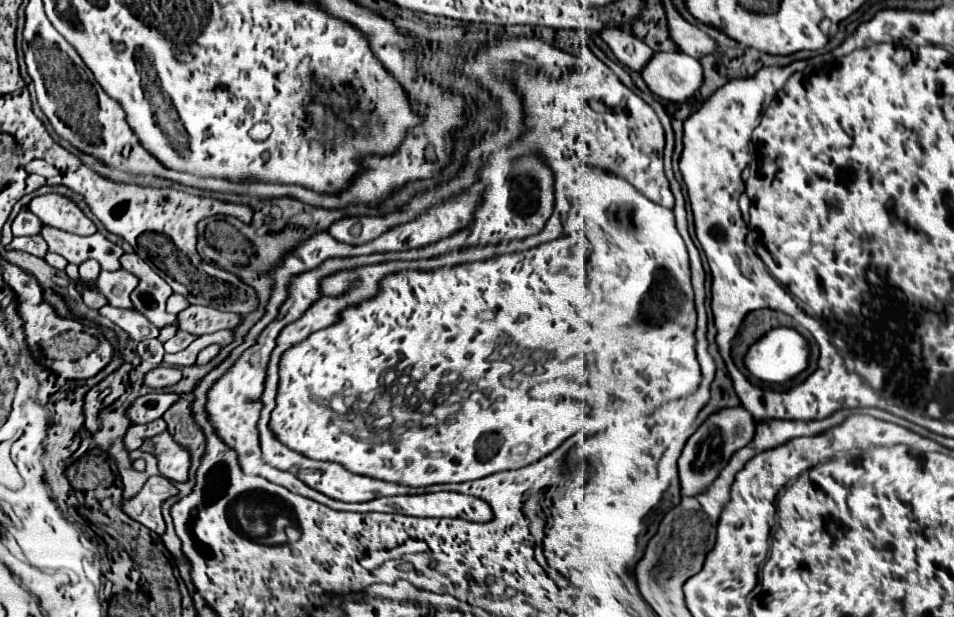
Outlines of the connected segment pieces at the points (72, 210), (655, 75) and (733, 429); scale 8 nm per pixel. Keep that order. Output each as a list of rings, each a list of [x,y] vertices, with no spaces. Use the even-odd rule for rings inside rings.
[[[50,193],[34,197],[28,209],[42,219],[42,223],[50,227],[58,227],[60,231],[76,233],[76,235],[92,235],[96,225],[66,197]]]
[[[656,53],[642,71],[648,89],[662,99],[684,103],[704,83],[704,71],[698,59],[686,53]]]
[[[742,407],[720,409],[718,413],[710,415],[698,427],[698,431],[686,441],[686,445],[682,449],[682,455],[678,459],[680,495],[682,497],[694,497],[694,495],[700,495],[702,491],[706,491],[714,483],[714,479],[718,477],[718,473],[726,467],[726,463],[730,461],[730,457],[738,449],[742,449],[754,437],[754,427],[756,427],[754,419]]]

